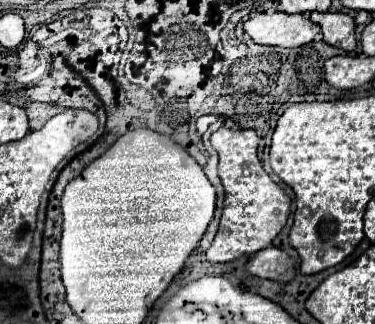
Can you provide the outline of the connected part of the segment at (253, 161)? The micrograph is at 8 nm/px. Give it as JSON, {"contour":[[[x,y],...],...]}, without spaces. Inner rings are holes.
{"contour":[[[221,127],[211,135],[211,145],[219,153],[219,177],[225,187],[225,209],[219,231],[205,253],[211,263],[229,263],[265,249],[287,223],[291,201],[285,191],[265,173],[257,157],[257,143],[259,137],[253,129],[231,131]]]}

